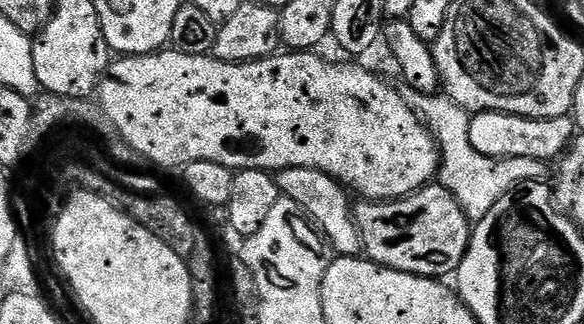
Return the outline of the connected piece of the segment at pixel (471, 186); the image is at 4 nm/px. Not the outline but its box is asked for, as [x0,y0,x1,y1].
[405,89,547,221]

